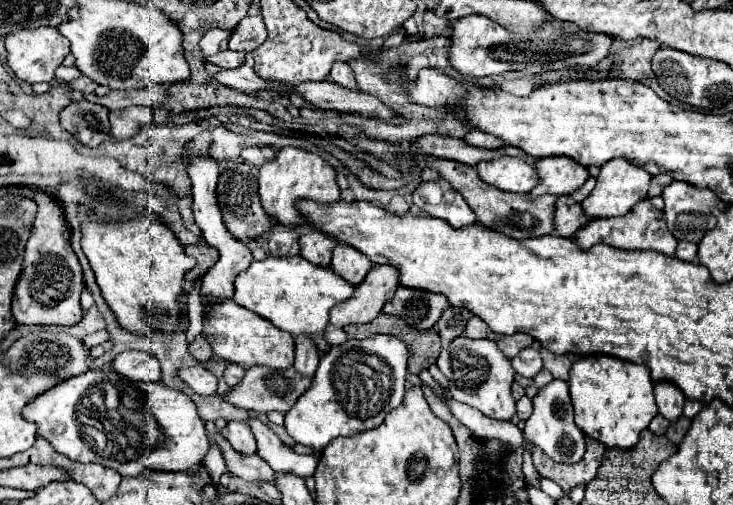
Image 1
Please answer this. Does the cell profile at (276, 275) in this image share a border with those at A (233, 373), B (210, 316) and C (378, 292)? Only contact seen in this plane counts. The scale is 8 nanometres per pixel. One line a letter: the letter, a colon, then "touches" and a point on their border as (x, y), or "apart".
A: apart
B: touches (262, 317)
C: touches (333, 307)

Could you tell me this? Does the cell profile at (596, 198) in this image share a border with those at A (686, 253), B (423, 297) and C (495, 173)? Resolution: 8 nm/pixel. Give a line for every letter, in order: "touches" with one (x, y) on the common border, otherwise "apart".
A: apart
B: apart
C: apart

